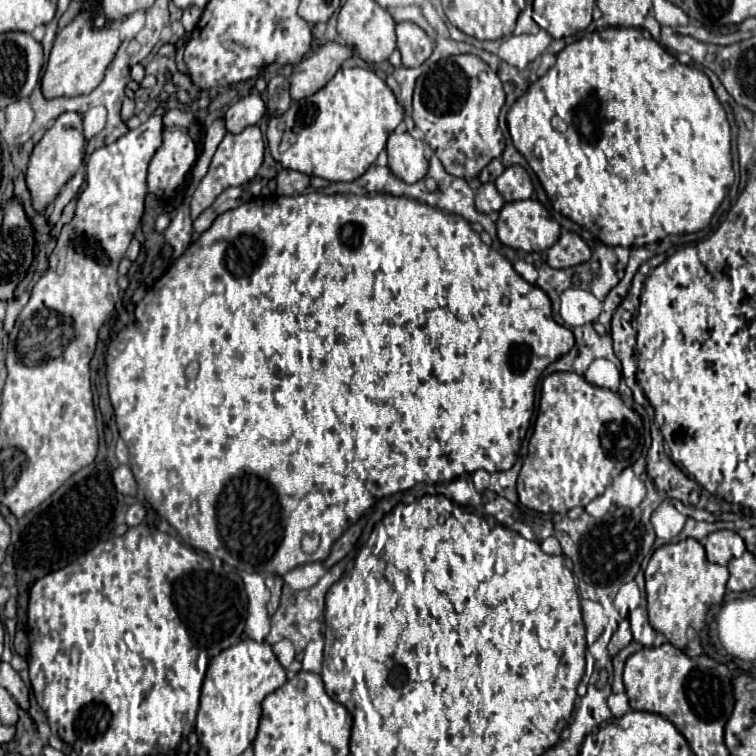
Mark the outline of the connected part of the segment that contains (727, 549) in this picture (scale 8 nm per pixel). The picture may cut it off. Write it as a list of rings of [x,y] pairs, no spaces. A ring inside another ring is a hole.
[[[722,529],[722,531],[714,531],[706,537],[704,549],[706,549],[706,557],[710,563],[726,565],[730,559],[740,557],[746,551],[746,545],[738,533]]]

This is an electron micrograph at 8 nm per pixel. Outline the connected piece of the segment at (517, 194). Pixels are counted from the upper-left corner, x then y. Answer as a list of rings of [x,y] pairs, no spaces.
[[[512,165],[508,167],[496,181],[496,189],[502,193],[502,197],[510,203],[510,201],[522,201],[522,199],[530,199],[534,193],[532,181],[526,173],[524,167],[520,165]]]

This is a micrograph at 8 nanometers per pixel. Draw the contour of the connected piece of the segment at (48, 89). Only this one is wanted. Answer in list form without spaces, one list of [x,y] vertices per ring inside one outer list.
[[[80,11],[72,23],[68,23],[64,29],[58,31],[46,73],[42,77],[42,93],[44,97],[72,97],[94,91],[108,69],[108,65],[114,61],[122,39],[120,39],[120,27],[118,23],[106,25],[102,29],[92,27],[90,23],[90,11]]]

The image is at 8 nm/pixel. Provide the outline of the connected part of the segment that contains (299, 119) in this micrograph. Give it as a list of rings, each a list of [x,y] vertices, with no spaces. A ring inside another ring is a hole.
[[[342,67],[318,93],[302,101],[294,101],[282,117],[272,117],[268,123],[266,139],[272,157],[280,161],[282,167],[306,175],[316,175],[328,181],[346,183],[360,179],[368,171],[368,167],[376,161],[380,151],[384,151],[388,135],[402,123],[402,119],[404,107],[398,103],[396,95],[384,83],[384,79],[380,79],[372,69]]]

